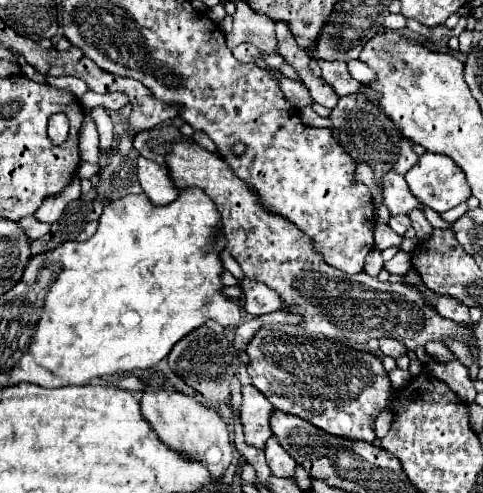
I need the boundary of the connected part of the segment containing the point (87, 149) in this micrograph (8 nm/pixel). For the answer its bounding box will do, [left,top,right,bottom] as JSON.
[78,110,100,164]

